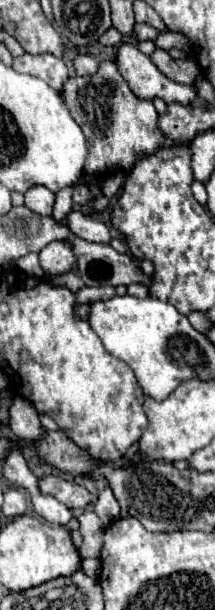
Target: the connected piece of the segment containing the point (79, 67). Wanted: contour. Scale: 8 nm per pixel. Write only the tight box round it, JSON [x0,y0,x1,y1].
[74,56,98,76]

